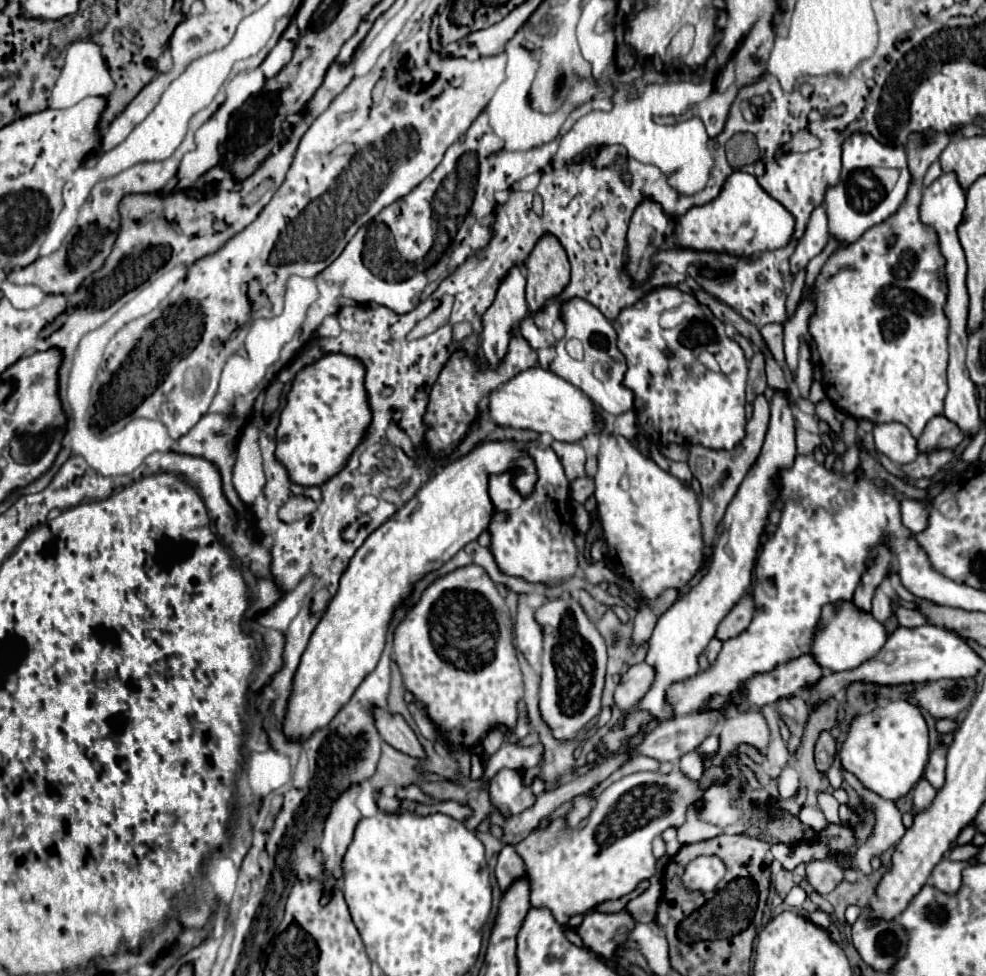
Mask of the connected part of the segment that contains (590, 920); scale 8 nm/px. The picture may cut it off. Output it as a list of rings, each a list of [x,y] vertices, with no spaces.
[[[593,911],[585,915],[583,923],[577,927],[577,933],[589,949],[603,955],[605,959],[611,959],[619,953],[619,943],[627,939],[627,933],[621,933],[621,929],[625,927],[629,931],[633,925],[635,921],[625,911],[615,915]]]

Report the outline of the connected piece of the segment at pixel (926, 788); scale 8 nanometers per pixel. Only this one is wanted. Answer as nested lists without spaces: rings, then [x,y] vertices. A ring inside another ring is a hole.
[[[921,779],[915,789],[913,789],[913,805],[921,811],[923,807],[931,805],[931,799],[935,797],[935,789],[931,783],[927,783],[927,779]]]

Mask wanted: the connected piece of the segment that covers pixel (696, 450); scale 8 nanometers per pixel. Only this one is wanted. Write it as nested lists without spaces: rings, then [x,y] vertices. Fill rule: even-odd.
[[[757,395],[755,403],[753,403],[753,417],[745,427],[745,437],[731,449],[707,449],[703,445],[689,445],[689,469],[693,473],[693,477],[701,483],[701,529],[703,529],[703,543],[705,543],[705,559],[711,557],[713,551],[713,543],[715,543],[715,533],[717,533],[717,525],[725,515],[727,505],[731,503],[731,499],[737,493],[737,487],[741,485],[743,477],[747,475],[747,471],[751,469],[751,465],[755,463],[755,459],[759,457],[759,451],[763,447],[765,441],[765,433],[769,427],[769,401],[765,399],[765,395]]]

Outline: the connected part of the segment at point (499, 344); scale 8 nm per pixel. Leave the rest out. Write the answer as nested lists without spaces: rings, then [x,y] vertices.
[[[515,265],[499,281],[495,299],[493,299],[491,307],[481,317],[481,325],[483,325],[483,329],[481,329],[481,349],[483,349],[485,361],[491,367],[499,365],[499,361],[507,353],[507,343],[509,343],[511,335],[519,329],[519,323],[521,323],[523,317],[527,317],[527,313],[529,313],[529,309],[527,309],[527,303],[525,303],[525,275],[523,275],[521,267]]]

